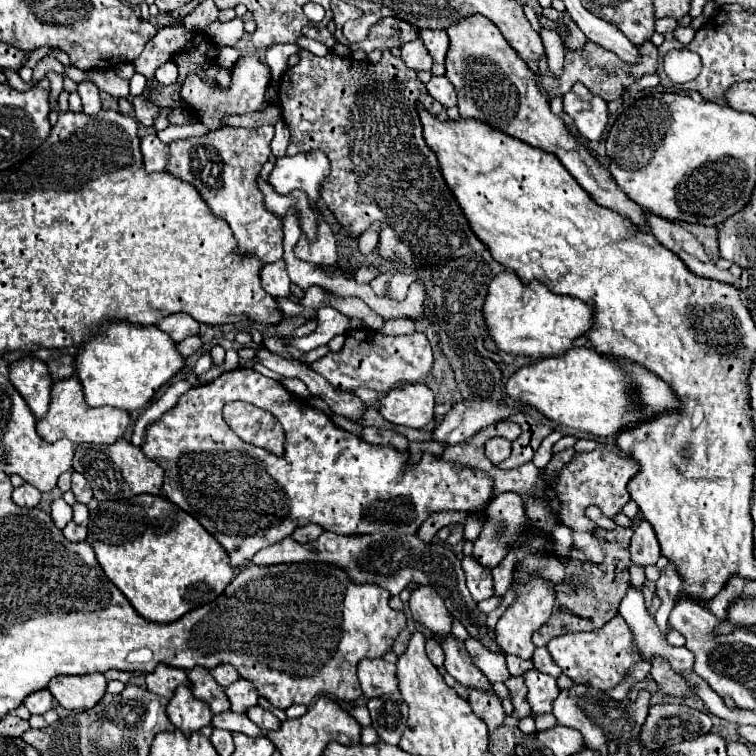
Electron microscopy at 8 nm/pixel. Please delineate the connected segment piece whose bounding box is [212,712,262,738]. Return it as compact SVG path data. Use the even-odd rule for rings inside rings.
M224 712L224 714L216 714L212 716L212 726L214 728L224 728L230 732L242 732L248 736L262 736L262 730L258 726L254 726L254 722L250 722L250 718L246 714L234 714L234 712Z

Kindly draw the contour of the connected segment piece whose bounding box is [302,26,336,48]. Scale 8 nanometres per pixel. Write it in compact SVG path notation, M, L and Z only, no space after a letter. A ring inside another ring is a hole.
M304 26L302 28L302 34L308 36L308 38L314 38L314 40L320 40L322 44L326 44L328 48L334 48L336 46L336 38L326 30L326 28L314 28L314 26Z

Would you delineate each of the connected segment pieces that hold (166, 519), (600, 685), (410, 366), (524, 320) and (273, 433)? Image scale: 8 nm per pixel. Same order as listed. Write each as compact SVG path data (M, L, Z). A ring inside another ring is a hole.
M138 494L128 500L100 502L90 510L86 540L92 544L106 576L122 590L134 610L152 622L174 622L182 618L182 614L212 602L234 578L228 554L222 550L222 546L218 546L218 542L214 542L214 536L210 536L188 512L162 496Z
M620 614L606 622L606 626L602 626L600 630L564 634L554 638L548 644L548 652L552 654L554 662L562 668L562 672L566 672L566 676L574 680L574 684L594 686L594 690L614 688L630 670L630 666L640 660L638 650L634 650L634 638L630 634L630 628L626 626Z
M350 330L342 352L330 352L322 360L310 364L314 372L324 376L330 384L340 390L352 392L358 386L378 390L386 394L388 390L402 386L404 382L420 382L432 370L432 348L424 334L414 332L408 336L382 336L376 330Z
M504 270L492 280L484 302L484 318L488 322L490 336L500 350L532 358L564 354L578 336L590 330L594 322L592 306L586 302L554 294L538 280L524 284L512 270Z
M230 402L224 406L224 420L244 442L282 454L284 430L270 412L246 402Z

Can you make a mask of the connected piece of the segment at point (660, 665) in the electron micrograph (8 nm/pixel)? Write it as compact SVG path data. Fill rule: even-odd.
M650 658L650 664L652 664L650 674L664 694L682 698L684 694L692 692L692 688L686 684L686 680L682 676L678 676L664 658Z

